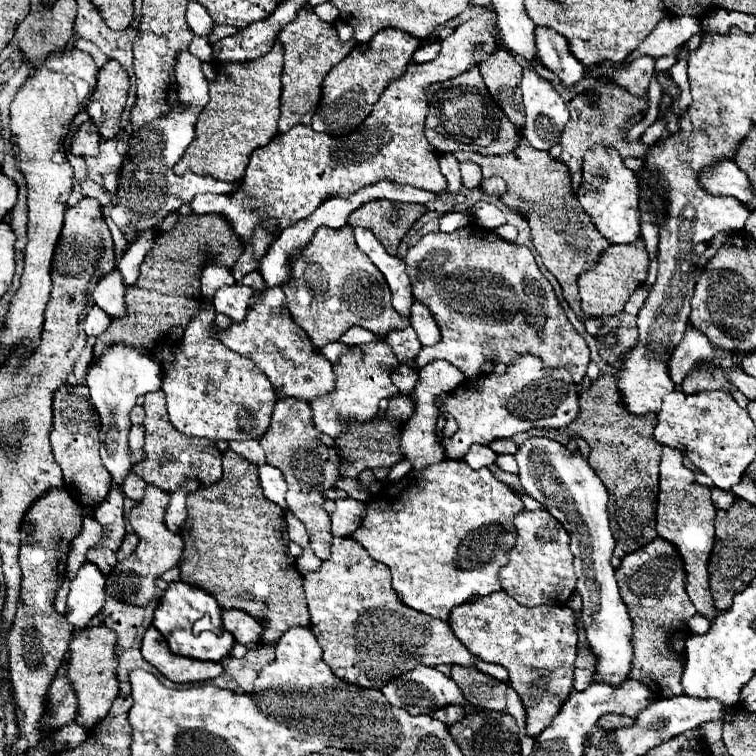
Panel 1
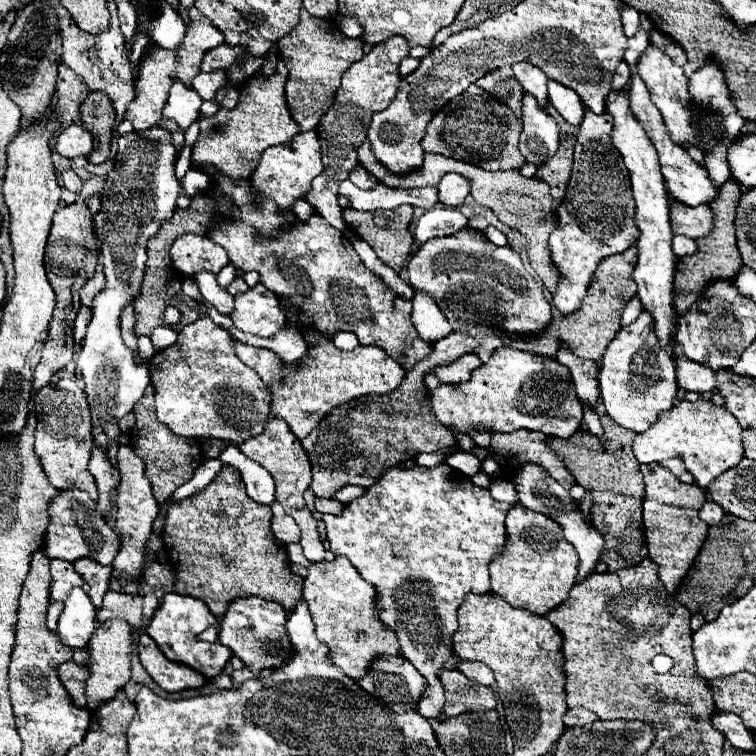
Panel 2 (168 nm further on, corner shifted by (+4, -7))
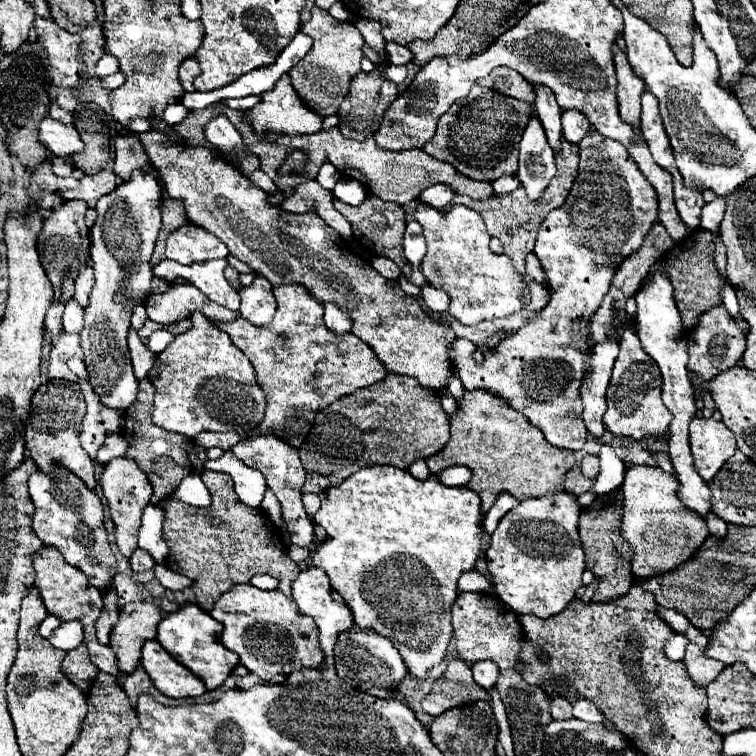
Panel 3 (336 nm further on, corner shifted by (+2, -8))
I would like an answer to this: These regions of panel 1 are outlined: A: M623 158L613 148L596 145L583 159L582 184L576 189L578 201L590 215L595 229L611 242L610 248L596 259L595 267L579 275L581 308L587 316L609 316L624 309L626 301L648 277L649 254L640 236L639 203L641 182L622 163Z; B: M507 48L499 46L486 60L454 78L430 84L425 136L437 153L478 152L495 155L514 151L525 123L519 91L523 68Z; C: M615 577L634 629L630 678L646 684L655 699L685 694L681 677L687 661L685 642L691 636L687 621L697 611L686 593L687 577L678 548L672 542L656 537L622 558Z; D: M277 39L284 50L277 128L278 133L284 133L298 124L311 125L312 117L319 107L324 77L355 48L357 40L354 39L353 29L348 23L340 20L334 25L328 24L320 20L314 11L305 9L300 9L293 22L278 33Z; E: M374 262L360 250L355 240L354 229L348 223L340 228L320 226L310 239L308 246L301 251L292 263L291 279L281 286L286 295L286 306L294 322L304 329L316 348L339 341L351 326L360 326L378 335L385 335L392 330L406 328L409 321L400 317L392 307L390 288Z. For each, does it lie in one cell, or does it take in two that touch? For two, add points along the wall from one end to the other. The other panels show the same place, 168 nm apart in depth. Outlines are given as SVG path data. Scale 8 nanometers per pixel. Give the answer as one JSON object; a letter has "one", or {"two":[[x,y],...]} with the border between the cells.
{"A":{"two":[[640,236],[630,243],[612,244]]},"B":{"two":[[478,65],[479,73],[492,99],[505,116],[520,129]]},"C":"one","D":{"two":[[334,24],[336,36],[340,42],[345,42],[352,37]]},"E":"one"}

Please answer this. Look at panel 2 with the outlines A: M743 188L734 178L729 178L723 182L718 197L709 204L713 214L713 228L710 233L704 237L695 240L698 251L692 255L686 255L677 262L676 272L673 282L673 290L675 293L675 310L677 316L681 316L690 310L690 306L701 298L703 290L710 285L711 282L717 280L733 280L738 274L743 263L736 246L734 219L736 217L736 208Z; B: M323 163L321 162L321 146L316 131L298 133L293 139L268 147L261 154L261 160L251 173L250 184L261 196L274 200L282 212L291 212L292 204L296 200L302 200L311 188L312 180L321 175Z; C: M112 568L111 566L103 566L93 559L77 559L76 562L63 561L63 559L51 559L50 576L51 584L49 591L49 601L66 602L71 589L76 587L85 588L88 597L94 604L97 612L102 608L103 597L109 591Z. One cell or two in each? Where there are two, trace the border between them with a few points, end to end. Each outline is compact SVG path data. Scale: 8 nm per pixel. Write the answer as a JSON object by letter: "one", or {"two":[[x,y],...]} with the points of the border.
{"A":"one","B":"one","C":{"two":[[74,562],[73,567],[81,576],[85,587]]}}

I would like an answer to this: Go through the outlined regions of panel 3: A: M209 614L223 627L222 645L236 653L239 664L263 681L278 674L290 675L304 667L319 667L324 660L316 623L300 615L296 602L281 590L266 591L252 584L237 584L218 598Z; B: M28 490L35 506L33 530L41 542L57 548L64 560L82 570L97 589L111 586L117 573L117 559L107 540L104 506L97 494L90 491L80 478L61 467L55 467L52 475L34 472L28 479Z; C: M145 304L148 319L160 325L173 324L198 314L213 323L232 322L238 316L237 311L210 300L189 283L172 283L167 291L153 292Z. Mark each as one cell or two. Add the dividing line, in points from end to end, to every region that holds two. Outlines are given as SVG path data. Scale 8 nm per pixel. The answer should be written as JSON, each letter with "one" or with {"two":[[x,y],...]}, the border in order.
{"A":"one","B":"one","C":"one"}

